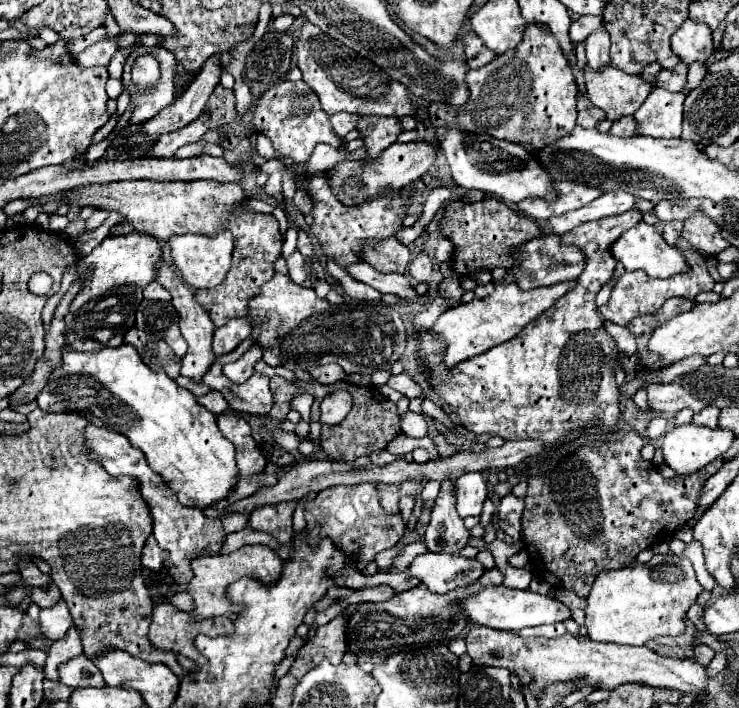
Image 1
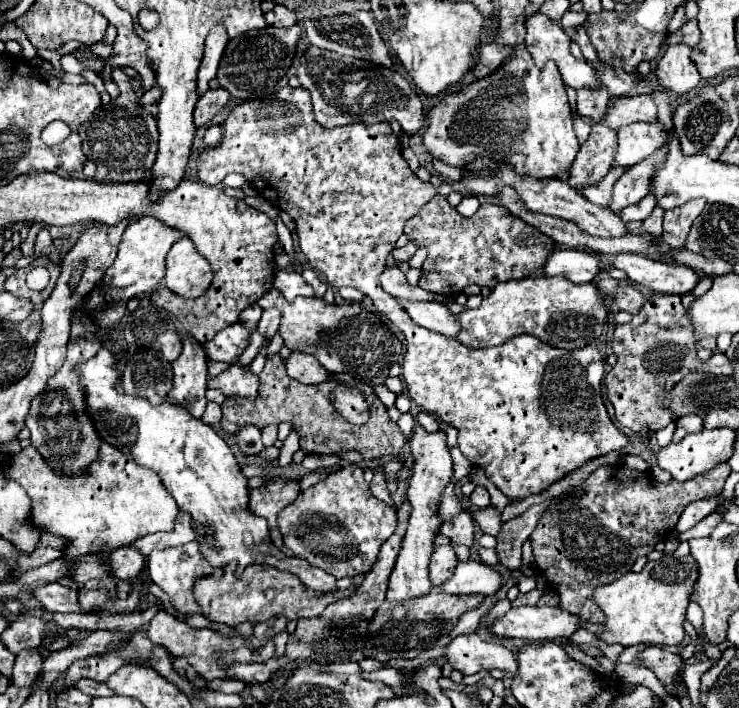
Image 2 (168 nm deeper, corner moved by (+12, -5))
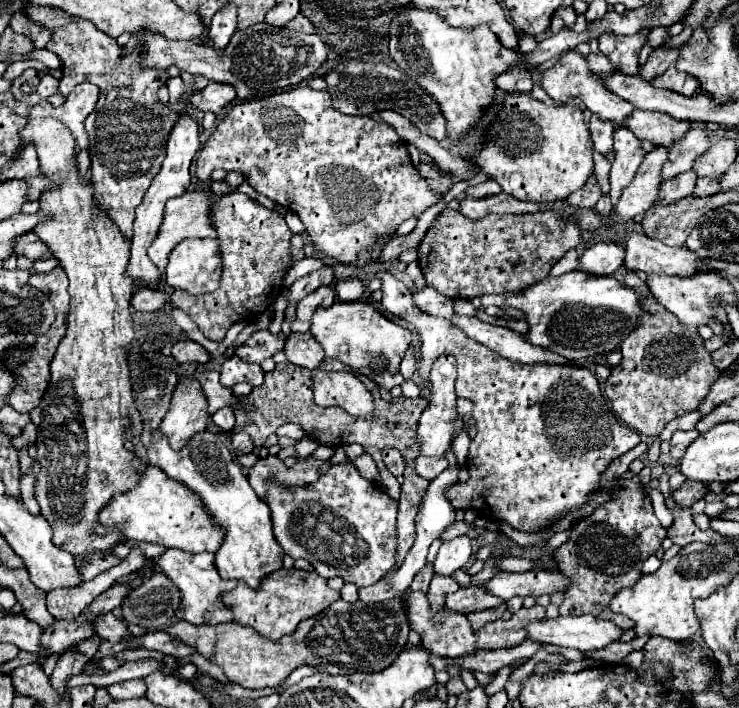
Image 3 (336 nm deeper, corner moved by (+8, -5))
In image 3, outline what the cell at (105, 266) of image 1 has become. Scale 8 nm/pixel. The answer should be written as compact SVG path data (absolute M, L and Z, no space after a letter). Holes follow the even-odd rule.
M186 192L184 196L172 198L166 202L166 214L164 220L160 224L160 230L154 238L154 242L148 248L148 256L150 260L158 266L160 272L164 272L166 264L168 264L168 256L172 252L172 248L176 244L180 244L186 238L216 238L216 230L210 224L210 216L208 216L208 198L212 198L212 192Z

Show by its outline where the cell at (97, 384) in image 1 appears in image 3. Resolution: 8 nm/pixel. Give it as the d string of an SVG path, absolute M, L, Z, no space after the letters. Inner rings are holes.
M142 420L140 442L148 452L148 462L162 468L168 478L188 486L202 500L212 522L224 530L224 542L214 552L218 574L224 580L236 578L256 588L266 574L282 566L284 550L274 538L270 508L256 496L242 466L234 460L226 444L218 442L216 432L198 432L182 450L174 450L160 430L150 430L150 420Z

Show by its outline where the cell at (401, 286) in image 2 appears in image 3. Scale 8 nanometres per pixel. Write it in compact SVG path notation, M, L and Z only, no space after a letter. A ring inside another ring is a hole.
M426 286L426 288L414 288L412 290L412 300L416 304L416 308L420 308L426 314L432 316L442 316L448 318L452 316L452 298L442 296L440 292L436 292L436 288Z

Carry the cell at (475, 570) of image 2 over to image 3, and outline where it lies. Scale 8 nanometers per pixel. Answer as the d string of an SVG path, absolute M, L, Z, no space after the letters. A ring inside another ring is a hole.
M496 570L496 574L482 584L484 590L508 602L512 596L540 596L552 592L564 592L568 588L568 578L560 572L546 572L546 570L530 570L530 572L504 572Z

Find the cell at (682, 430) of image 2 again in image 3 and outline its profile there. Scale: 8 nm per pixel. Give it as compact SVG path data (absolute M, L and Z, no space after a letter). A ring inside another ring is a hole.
M694 428L694 430L678 430L678 432L674 432L674 436L672 436L672 440L670 440L670 444L672 444L670 454L672 454L672 458L680 460L680 458L684 456L686 448L692 444L692 440L696 440L698 434L700 434L700 432L698 432L696 428Z

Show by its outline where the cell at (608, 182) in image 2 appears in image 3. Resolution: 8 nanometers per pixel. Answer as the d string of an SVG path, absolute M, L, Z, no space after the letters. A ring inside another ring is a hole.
M662 146L646 154L634 180L622 190L622 196L614 206L614 214L620 220L628 222L634 216L644 214L656 202L656 192L660 188L660 168L664 160L666 160L666 148Z

